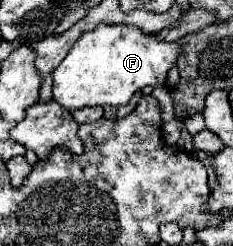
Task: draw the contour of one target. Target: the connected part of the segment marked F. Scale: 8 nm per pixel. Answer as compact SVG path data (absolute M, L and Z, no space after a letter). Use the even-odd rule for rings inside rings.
M101 24L95 30L83 32L63 62L53 70L53 100L71 112L85 106L127 104L135 90L161 86L177 56L177 42L157 42L155 36L143 34L137 26Z

